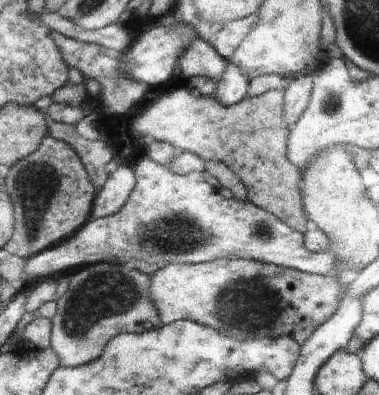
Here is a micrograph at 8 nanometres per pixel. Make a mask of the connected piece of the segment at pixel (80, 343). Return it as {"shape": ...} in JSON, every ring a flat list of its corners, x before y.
{"shape":[[94,263,92,267,81,267,67,279,68,290,56,301,57,312,51,319,51,348,56,352,60,366,74,367,74,365,84,365,92,359,98,359,106,343,118,333,124,333,124,331,144,333,150,329,158,329,162,325,158,317,158,309,148,301,150,279,146,273,140,273,136,269,124,269,124,265,116,265,116,263,98,263,98,265]]}

